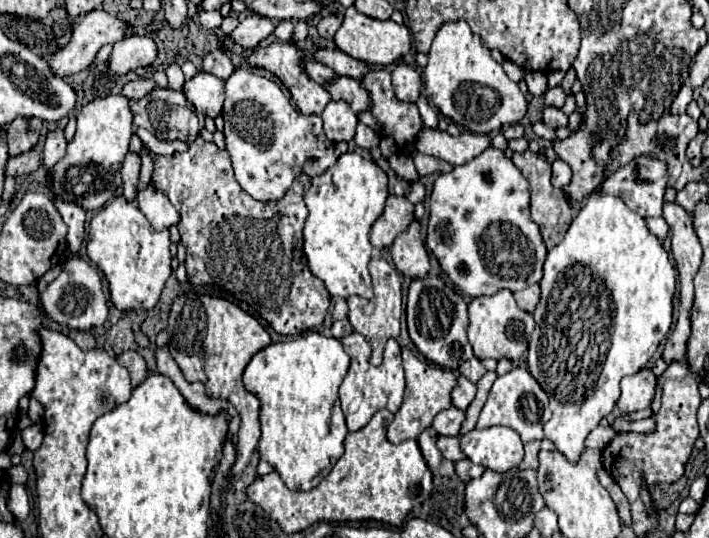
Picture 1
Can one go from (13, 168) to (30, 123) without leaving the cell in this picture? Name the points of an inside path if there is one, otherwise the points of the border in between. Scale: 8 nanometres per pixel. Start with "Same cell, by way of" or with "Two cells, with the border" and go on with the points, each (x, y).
Two cells, with the border (10, 157), (15, 157), (19, 154), (24, 154), (25, 152), (29, 152), (29, 150), (34, 150), (37, 148)

